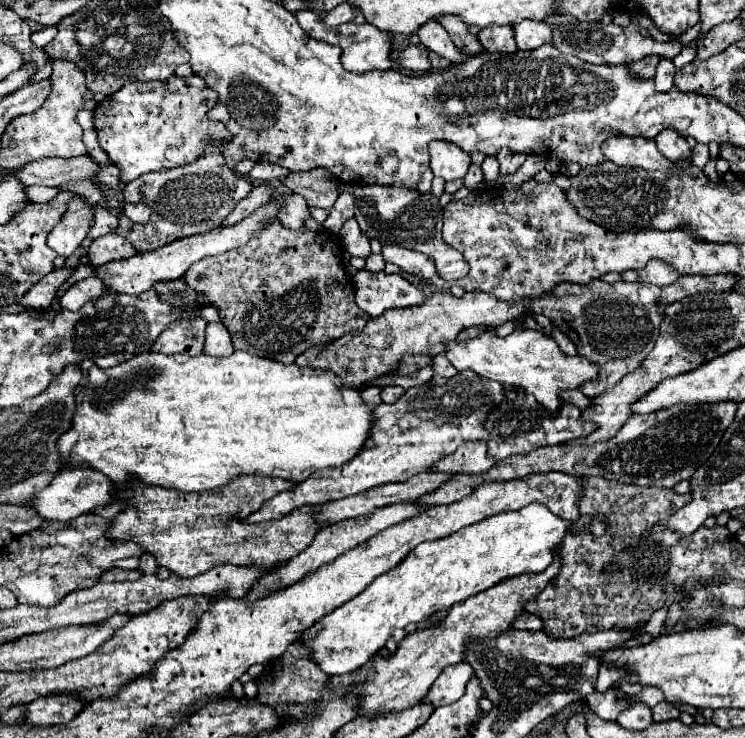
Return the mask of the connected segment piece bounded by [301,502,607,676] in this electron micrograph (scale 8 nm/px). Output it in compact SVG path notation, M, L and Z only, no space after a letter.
M529 504L517 512L491 516L475 526L467 526L443 540L423 542L409 552L409 556L393 570L377 576L361 594L323 616L313 628L301 634L301 640L311 646L313 660L327 674L347 674L371 660L371 656L385 648L385 642L397 628L447 612L453 604L463 602L505 578L519 574L543 572L563 542L567 532L589 532L603 536L607 520L595 514L589 524L577 526L557 518L543 504Z

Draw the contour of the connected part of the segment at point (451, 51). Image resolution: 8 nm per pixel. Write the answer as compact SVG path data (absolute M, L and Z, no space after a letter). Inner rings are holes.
M437 20L425 22L425 24L419 28L417 36L419 36L421 44L423 44L427 50L431 50L431 52L435 52L435 54L439 54L439 56L451 60L453 64L461 64L461 62L467 60L467 56L463 56L463 54L455 48L455 44L451 42L447 30L445 30Z

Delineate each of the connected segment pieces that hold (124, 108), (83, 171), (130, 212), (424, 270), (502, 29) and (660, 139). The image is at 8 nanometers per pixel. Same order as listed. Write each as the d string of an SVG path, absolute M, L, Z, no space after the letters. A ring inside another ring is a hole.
M171 76L165 82L127 82L95 108L93 124L99 146L107 152L111 162L119 166L123 184L145 172L191 164L203 154L209 142L223 148L223 140L231 138L221 122L207 118L215 100L215 92L199 76Z
M91 156L79 158L41 158L37 162L29 162L19 170L7 170L7 176L15 176L21 184L45 184L59 186L69 180L87 180L95 178L99 164Z
M125 204L123 212L129 220L133 220L137 224L147 224L147 220L151 216L151 208L143 206L143 204Z
M383 246L383 258L385 258L385 262L397 264L407 274L413 274L413 276L419 276L419 278L425 278L425 280L433 282L441 290L449 286L449 282L443 282L443 280L437 278L433 262L427 256L419 254L419 252L399 248L399 246ZM443 284L447 284L447 286L443 286Z
M487 26L487 28L481 28L477 38L481 38L481 44L483 44L483 48L487 52L511 54L511 52L517 50L511 26Z
M663 130L657 138L657 148L661 150L661 154L671 160L671 162L677 162L677 160L691 160L691 154L693 154L693 148L687 144L687 140L681 136L681 134L675 134L675 130Z

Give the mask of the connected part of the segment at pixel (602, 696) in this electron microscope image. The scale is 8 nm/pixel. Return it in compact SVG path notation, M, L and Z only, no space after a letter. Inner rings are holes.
M609 688L607 692L595 692L591 694L591 698L585 698L585 702L595 710L595 714L599 714L599 718L603 716L603 720L615 720L621 710L633 704L627 700L619 700L613 688Z

